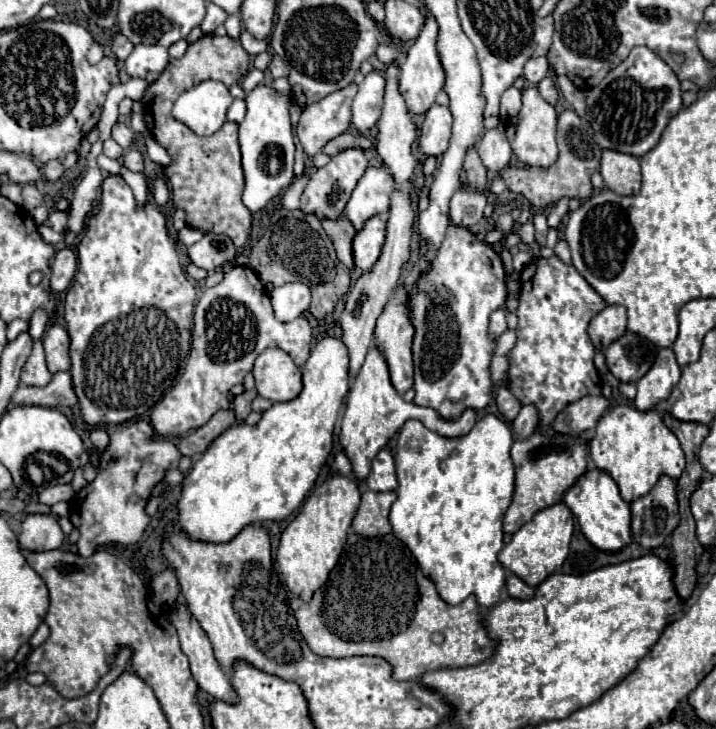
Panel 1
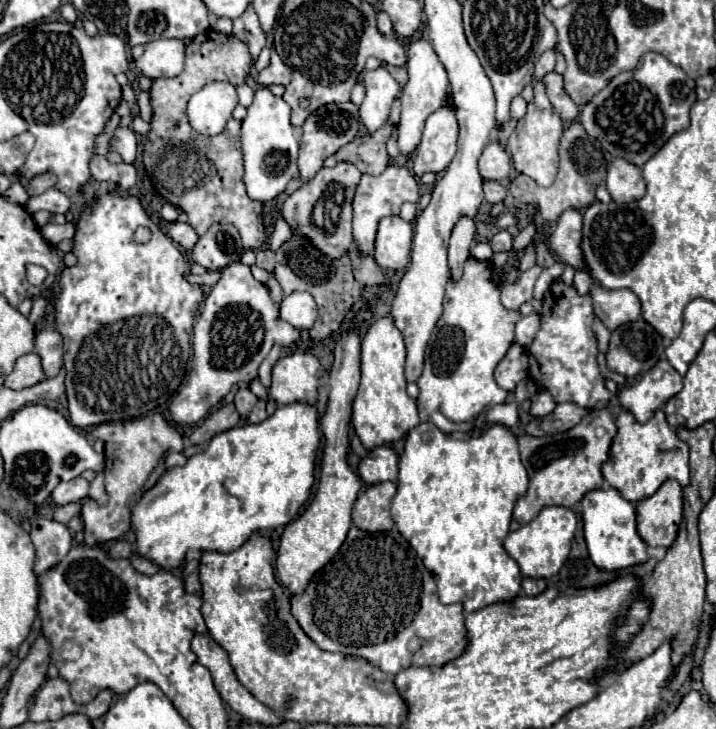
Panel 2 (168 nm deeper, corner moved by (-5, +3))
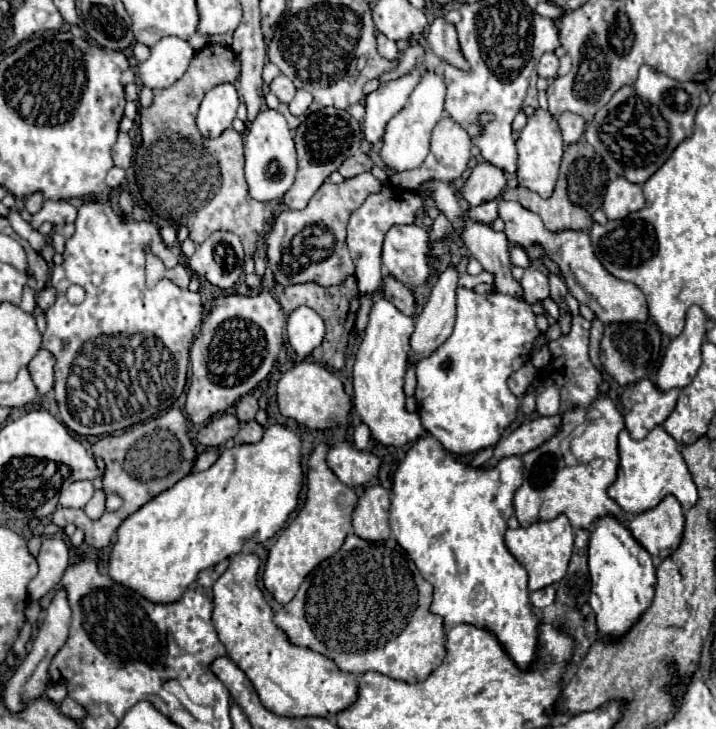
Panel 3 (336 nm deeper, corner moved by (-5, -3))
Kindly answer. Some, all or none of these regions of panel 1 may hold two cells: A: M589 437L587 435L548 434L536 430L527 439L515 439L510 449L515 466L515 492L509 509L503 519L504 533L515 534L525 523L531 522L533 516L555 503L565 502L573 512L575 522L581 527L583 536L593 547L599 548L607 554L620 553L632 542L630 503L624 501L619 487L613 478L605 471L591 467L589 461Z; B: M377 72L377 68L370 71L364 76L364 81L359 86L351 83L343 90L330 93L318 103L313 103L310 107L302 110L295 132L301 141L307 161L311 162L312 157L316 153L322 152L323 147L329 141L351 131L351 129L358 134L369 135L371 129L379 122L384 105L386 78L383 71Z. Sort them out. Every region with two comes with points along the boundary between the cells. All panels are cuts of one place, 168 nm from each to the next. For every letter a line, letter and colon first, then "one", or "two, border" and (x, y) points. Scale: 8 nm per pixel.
A: two, border (590, 466), (566, 491), (562, 501)
B: two, border (358, 86), (351, 102), (351, 128)

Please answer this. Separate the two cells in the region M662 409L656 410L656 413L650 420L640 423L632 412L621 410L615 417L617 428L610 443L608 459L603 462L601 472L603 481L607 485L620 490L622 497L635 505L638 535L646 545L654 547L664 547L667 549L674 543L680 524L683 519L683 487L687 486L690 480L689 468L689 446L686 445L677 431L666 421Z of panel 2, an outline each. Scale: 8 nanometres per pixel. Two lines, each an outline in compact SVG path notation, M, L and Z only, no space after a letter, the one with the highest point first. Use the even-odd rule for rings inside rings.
M625 409L615 417L616 435L610 443L608 459L603 462L601 472L603 481L620 490L622 497L633 504L652 496L666 480L677 480L682 487L689 483L689 446L680 440L664 414L662 409L656 410L654 416L644 423Z
M666 480L656 493L634 505L638 535L646 545L670 547L683 519L683 487L680 483Z

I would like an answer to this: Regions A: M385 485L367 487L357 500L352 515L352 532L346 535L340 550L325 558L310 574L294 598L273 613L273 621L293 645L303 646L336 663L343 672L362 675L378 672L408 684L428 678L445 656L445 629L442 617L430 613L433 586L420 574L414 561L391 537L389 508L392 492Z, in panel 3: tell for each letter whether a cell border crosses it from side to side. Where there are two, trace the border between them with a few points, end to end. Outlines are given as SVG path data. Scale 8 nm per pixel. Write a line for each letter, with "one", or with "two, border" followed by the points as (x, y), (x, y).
A: two, border (352, 532), (370, 541), (379, 541), (390, 537)

